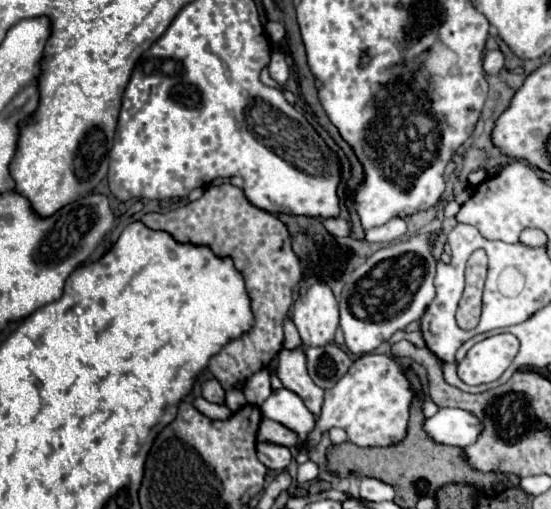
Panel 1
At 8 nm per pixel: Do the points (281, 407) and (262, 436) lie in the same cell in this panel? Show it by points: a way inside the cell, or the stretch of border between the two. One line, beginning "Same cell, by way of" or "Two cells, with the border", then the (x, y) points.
Two cells, with the border (262, 416), (275, 420), (275, 422), (279, 422), (279, 424), (283, 424), (283, 426), (295, 432), (299, 436), (298, 447)

